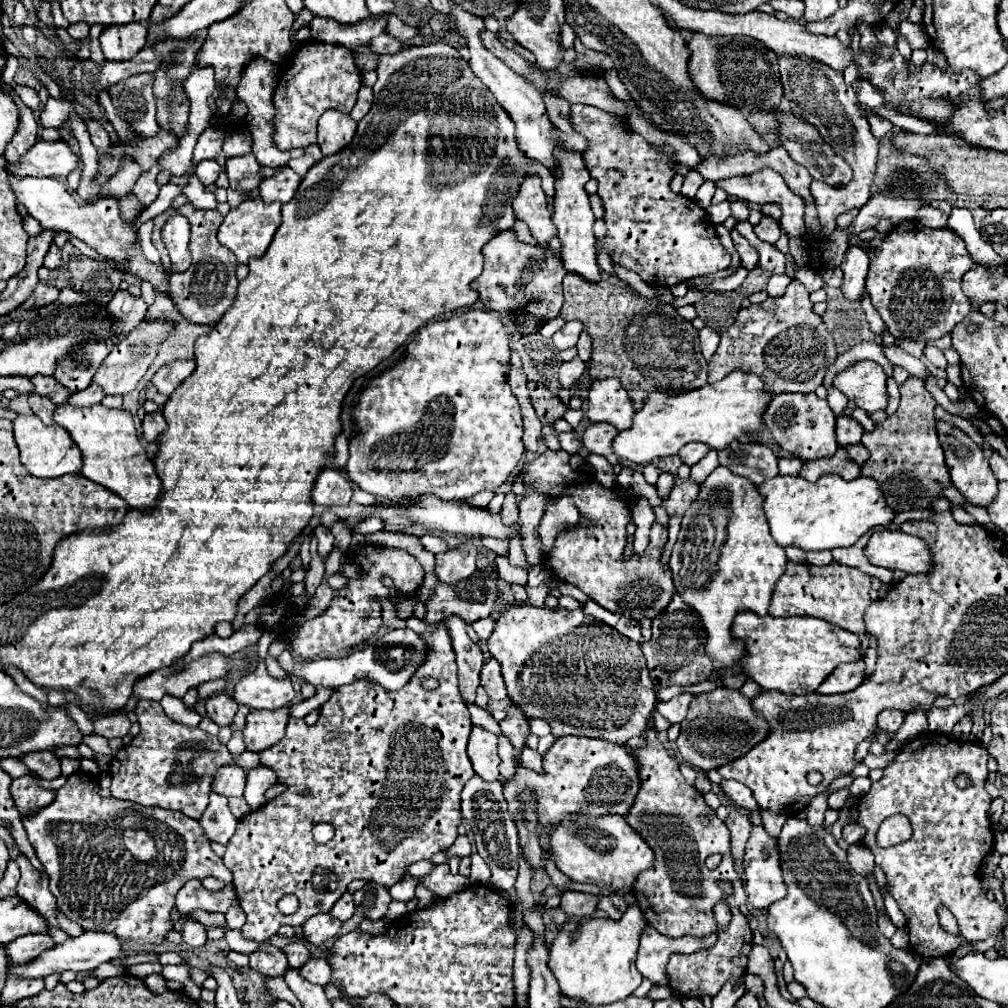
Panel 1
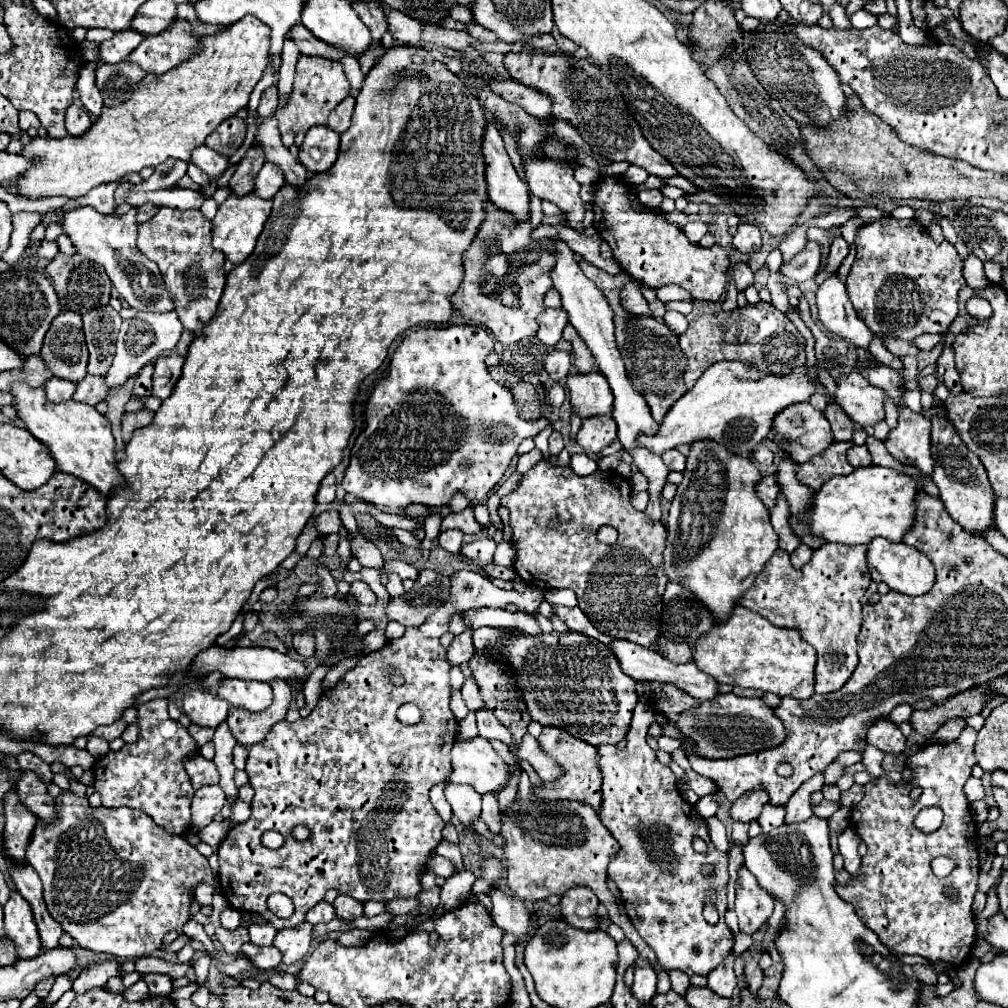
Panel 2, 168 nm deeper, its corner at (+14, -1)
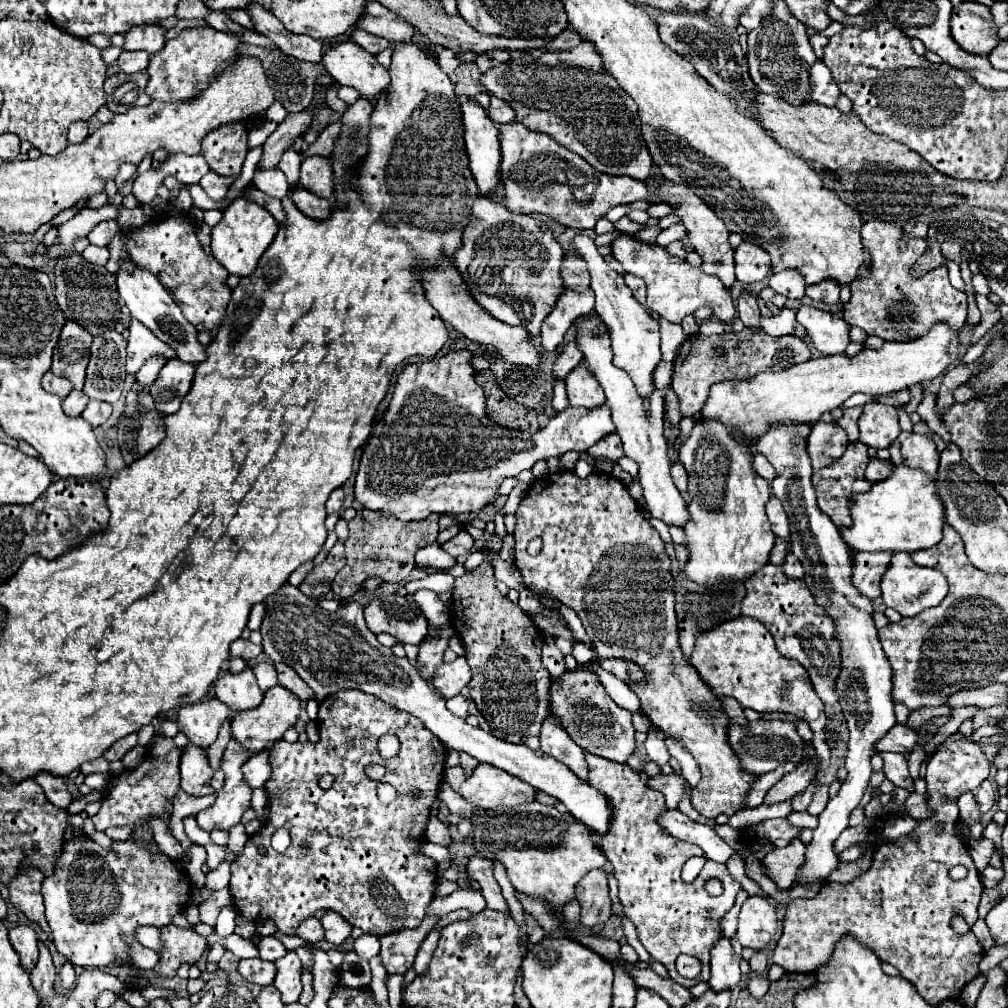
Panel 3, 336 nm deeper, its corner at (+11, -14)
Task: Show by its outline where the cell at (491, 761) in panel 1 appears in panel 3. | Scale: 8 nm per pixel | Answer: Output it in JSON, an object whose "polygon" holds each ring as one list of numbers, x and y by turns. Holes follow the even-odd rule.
{"polygon":[[486,762,478,764,470,776,466,776,462,766,446,768,444,780,452,786,452,790,456,790,460,796,464,796,468,802,478,806,480,810,490,810,496,806,516,806,516,804,534,800,534,794,536,794,536,788,532,788,530,784,522,782,520,778,516,778,516,776,496,768,496,766,488,766]]}

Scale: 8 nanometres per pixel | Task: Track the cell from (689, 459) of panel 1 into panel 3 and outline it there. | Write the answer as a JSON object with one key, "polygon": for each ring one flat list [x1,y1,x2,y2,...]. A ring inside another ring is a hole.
{"polygon":[[676,462,676,464,672,464,670,472,672,472,672,478,674,478,676,488,678,488,680,492,684,492,684,490,686,490,686,484,688,484,688,482,686,482,686,480,688,480,688,476,686,476,684,466,680,466,680,462]]}

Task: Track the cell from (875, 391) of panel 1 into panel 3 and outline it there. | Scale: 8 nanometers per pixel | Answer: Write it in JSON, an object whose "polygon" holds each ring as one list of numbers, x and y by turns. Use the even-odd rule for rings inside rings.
{"polygon":[[878,400,866,402,864,412,858,418,858,428,860,442,872,448,888,448,900,434,896,408]]}

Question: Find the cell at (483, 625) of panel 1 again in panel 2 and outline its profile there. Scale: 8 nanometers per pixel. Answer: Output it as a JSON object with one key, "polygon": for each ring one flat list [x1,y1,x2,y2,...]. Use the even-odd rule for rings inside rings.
{"polygon":[[465,629,459,637,455,637,453,639,453,643,449,645,449,649,447,649,447,661,451,663,451,665,463,665,463,663,467,663,471,657,473,657,473,653,475,653,475,647,473,647,473,637,471,637,471,629]]}

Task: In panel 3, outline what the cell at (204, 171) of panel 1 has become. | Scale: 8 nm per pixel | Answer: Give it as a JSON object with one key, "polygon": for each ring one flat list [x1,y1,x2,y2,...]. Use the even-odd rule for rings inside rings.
{"polygon":[[208,172,202,180,200,180,200,186,204,188,204,192,214,200,214,202,222,202,230,184,234,182,236,178,230,178,230,176,220,176,220,174,214,174,214,172]]}

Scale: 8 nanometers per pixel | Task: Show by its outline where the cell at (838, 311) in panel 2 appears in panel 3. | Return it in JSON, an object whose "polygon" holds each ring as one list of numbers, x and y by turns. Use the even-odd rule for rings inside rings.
{"polygon":[[801,305,796,312,796,320,806,326,812,344,822,354,842,354,850,344,850,324,838,314]]}

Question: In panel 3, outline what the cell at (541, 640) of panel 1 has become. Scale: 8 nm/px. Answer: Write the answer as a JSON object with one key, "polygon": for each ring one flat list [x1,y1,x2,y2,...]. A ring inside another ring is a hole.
{"polygon":[[592,662,578,664,576,670,566,670,560,678,552,678,548,712,548,716,556,718,556,722,568,732,568,736,590,754,614,762,626,762,626,758,634,752,632,714,620,708,608,696]]}

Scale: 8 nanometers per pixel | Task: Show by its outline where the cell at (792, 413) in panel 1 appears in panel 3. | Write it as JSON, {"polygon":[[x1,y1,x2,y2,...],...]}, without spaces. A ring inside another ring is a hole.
{"polygon":[[814,422,812,424,806,450,812,460,814,470,820,470,828,466,830,462,834,462,836,458,840,458,846,446,848,446,848,436,836,422,830,422,830,424]]}

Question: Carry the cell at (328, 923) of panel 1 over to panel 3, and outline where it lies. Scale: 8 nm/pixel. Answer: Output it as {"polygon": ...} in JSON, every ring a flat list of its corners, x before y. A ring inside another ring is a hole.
{"polygon":[[288,950,286,956,282,956,280,960,276,960,276,978,274,978,274,986,280,990,282,1000,286,1004,298,1002,298,996,302,992,302,984,300,984,300,976,302,976,302,962,296,956,294,950]]}

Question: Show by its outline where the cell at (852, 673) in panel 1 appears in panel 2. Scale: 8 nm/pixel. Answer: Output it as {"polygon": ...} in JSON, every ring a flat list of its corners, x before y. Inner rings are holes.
{"polygon":[[825,543,807,565,795,569,781,549,765,563,755,583,739,599,739,605,761,613,777,627,797,629,817,651,815,693,841,689,857,667,857,635,861,629,861,597,871,583,867,545]]}

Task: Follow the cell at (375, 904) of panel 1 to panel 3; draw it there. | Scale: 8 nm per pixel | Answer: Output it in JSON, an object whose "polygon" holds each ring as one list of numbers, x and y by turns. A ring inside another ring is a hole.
{"polygon":[[330,910,330,912,326,912,326,916,320,922,322,922,324,930,326,930,326,938,328,938,330,944,340,946,350,938,352,928,348,926,348,922,344,922,344,918,340,918,340,914]]}

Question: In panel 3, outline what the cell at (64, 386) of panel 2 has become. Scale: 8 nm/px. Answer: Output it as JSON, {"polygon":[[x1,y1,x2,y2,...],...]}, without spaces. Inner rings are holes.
{"polygon":[[72,390,72,394,68,394,68,398,64,398,62,408,68,416,80,416,82,410,86,408,88,396,82,390]]}

